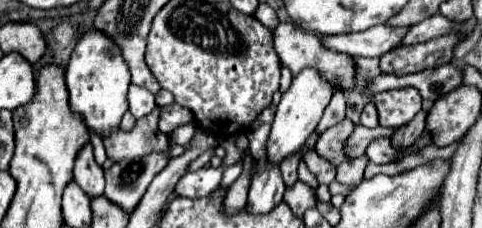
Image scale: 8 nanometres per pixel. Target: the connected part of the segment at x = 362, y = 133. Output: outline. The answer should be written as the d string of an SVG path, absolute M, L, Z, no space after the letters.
M356 125L354 131L352 131L352 135L346 141L344 155L350 157L350 159L354 159L358 155L364 155L364 151L370 145L372 137L392 137L392 133L394 133L394 129L380 129L380 127L368 129L364 125Z

